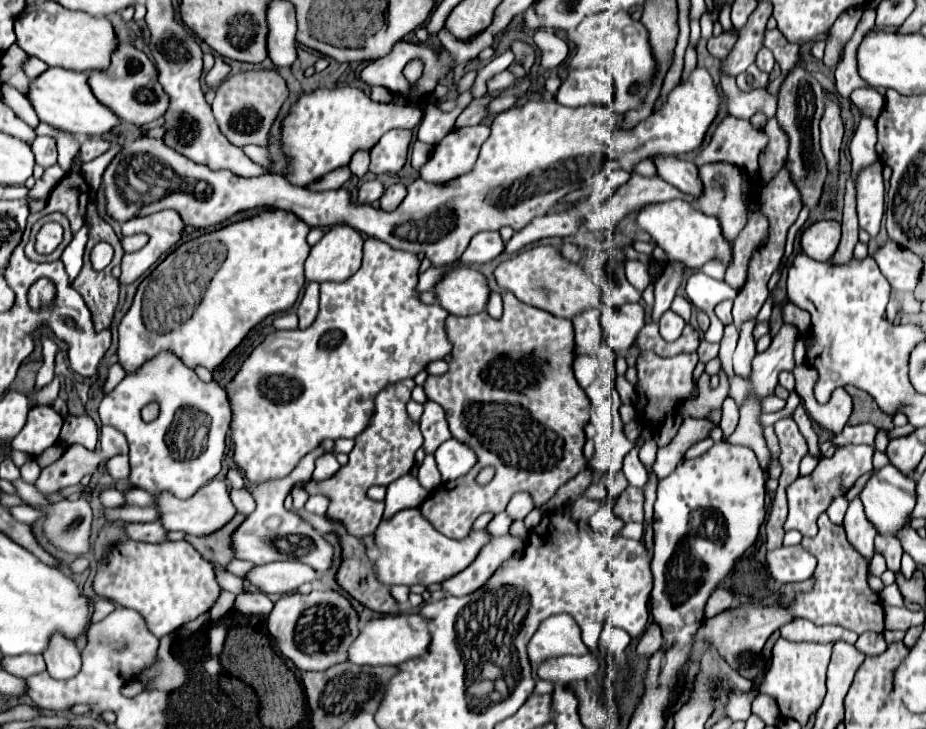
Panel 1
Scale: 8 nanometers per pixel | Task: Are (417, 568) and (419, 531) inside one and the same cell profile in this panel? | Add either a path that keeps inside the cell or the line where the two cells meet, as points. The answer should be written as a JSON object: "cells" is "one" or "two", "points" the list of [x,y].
{"cells":"one","points":[[420,567]]}

